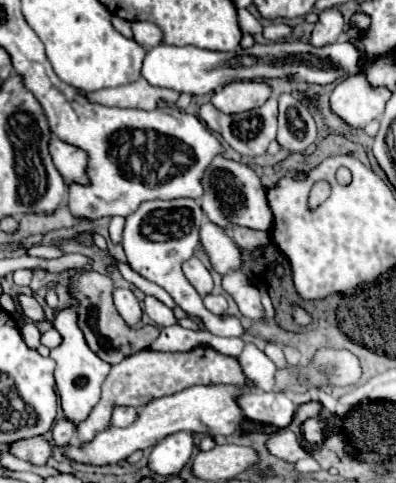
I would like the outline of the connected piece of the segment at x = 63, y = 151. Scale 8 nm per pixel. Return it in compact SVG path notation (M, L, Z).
M57 138L51 140L51 150L53 150L53 162L67 182L87 182L83 150L77 150L75 146L65 146L65 142Z

